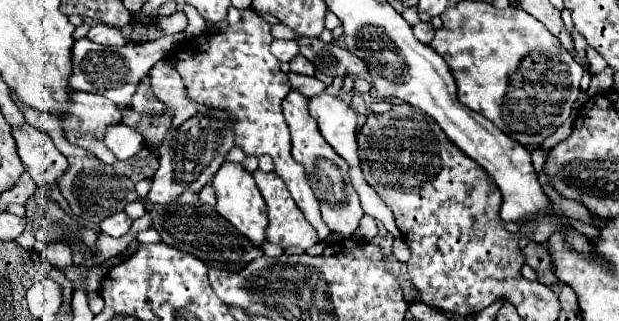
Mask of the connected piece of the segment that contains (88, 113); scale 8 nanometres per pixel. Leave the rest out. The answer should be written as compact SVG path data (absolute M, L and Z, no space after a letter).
M70 91L70 99L68 99L68 105L70 105L70 113L64 113L60 117L60 125L64 129L64 137L82 147L82 149L88 149L88 153L92 153L94 157L98 157L100 161L112 165L116 161L114 153L110 149L106 149L104 145L104 131L110 123L116 123L120 121L120 107L112 101L108 101L106 97L100 97L100 95L92 95L92 93L80 93L80 91Z

